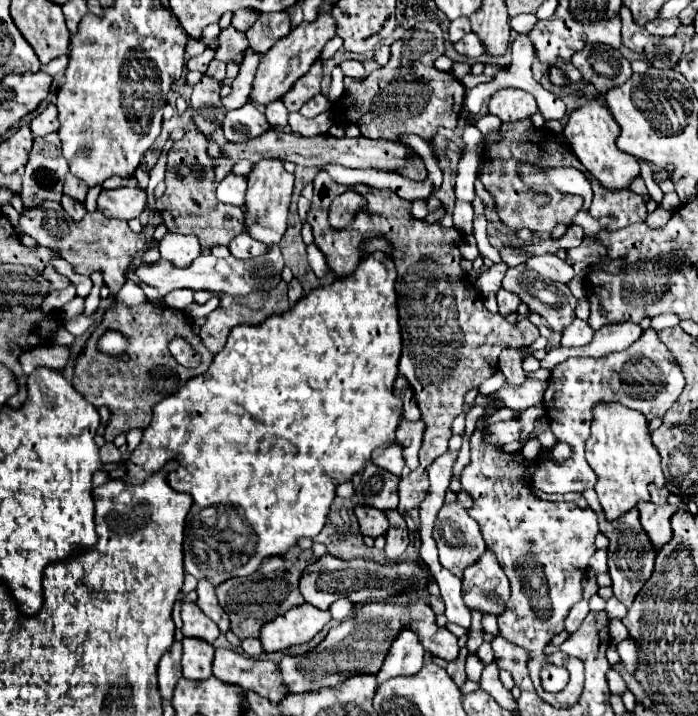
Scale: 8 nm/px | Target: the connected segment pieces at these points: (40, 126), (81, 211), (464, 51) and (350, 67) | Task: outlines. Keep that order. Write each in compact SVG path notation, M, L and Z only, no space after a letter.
M50 104L42 114L38 114L30 122L30 130L34 136L46 136L50 132L58 130L58 110L54 104Z
M62 196L62 208L68 212L68 216L70 216L74 222L82 220L82 216L86 214L86 208L80 206L80 202L72 202L72 198L66 198L66 196Z
M468 32L460 42L454 44L454 50L466 58L478 58L484 52L484 46L480 46L480 40L476 38L476 34Z
M346 60L340 64L344 76L350 76L350 78L356 78L356 80L362 80L364 78L364 66L356 60Z

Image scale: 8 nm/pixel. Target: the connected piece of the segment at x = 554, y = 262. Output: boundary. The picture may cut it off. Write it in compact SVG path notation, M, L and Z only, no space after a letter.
M550 254L528 258L528 266L532 266L532 270L542 274L544 278L550 278L552 282L560 282L560 284L568 284L576 276L574 268L568 262Z

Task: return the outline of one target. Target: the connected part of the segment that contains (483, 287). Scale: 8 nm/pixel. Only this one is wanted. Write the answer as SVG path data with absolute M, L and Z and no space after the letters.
M502 262L494 264L486 273L482 274L475 282L475 286L484 295L496 293L500 288L500 284L506 274L508 266Z

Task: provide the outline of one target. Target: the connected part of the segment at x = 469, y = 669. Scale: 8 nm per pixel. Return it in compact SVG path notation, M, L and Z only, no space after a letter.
M474 654L468 656L468 660L466 660L466 674L468 674L468 680L478 682L482 670L484 670L484 664L478 660L478 656L474 656Z

